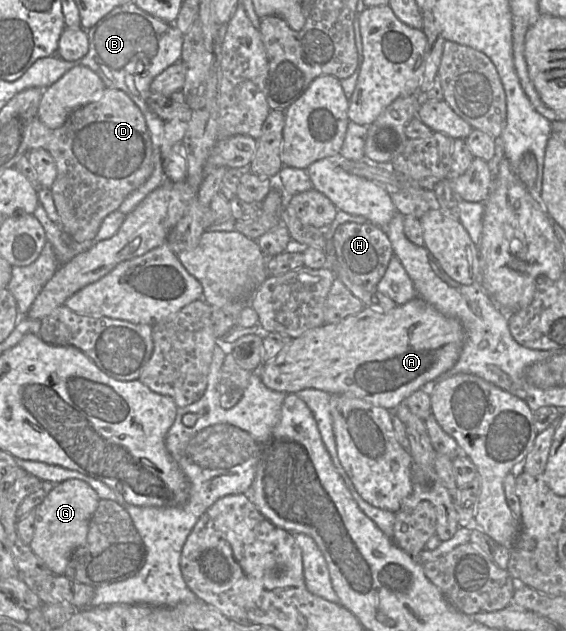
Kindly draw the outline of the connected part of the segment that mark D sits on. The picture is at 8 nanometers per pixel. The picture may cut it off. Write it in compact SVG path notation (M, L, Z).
M105 89L103 95L98 100L91 102L85 106L82 106L75 111L73 111L70 116L67 118L66 122L57 129L51 129L42 123L39 119L35 119L28 131L28 151L35 149L44 149L48 151L51 156L54 158L57 175L54 180L54 183L51 186L51 194L56 207L57 213L60 217L60 227L65 235L70 237L72 240L77 242L85 242L94 240L96 237L99 227L103 219L110 214L118 210L125 198L142 186L150 177L153 172L153 144L151 140L150 133L148 131L145 117L139 107L129 98L129 96L118 90L118 89Z

